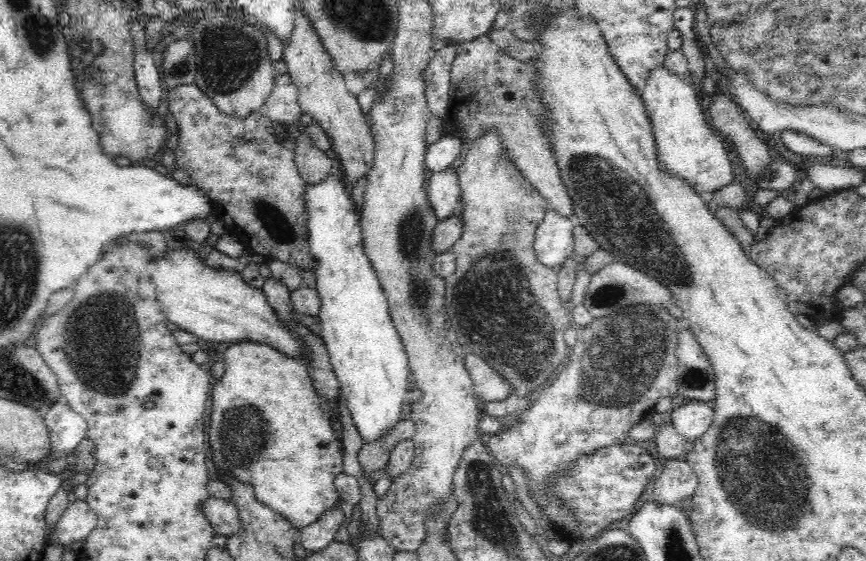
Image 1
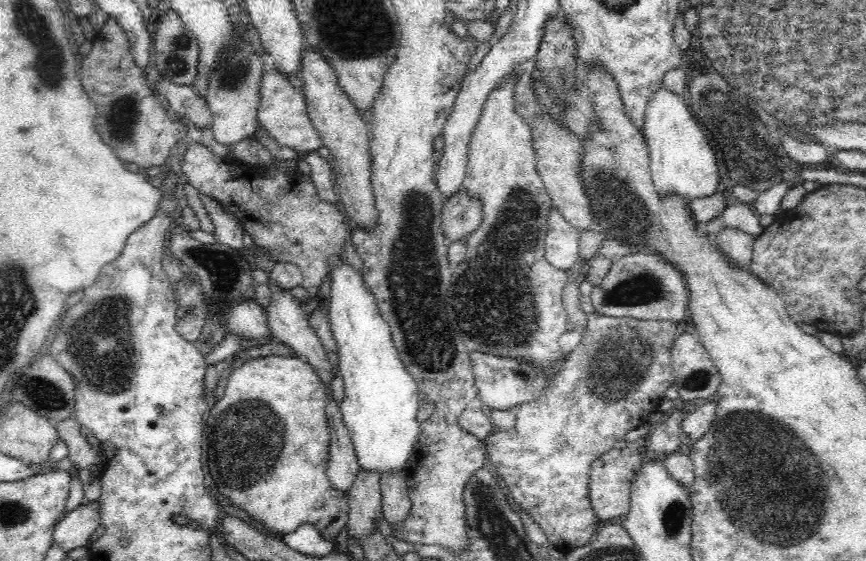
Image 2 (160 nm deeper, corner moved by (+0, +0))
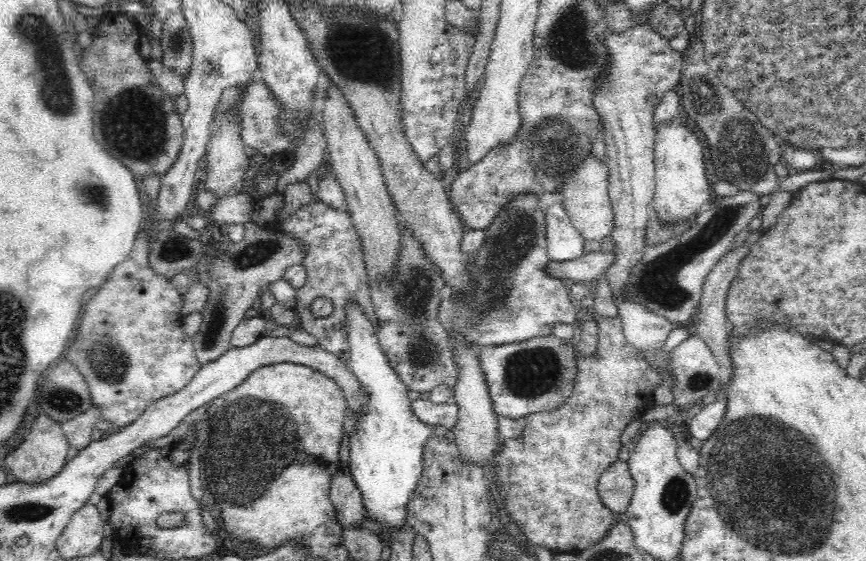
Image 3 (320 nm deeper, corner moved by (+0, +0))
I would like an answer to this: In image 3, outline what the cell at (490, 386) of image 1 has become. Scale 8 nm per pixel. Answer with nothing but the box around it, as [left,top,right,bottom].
[478,334,578,420]

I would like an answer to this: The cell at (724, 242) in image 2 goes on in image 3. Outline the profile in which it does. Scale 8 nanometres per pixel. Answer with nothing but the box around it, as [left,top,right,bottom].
[698,229,761,370]

